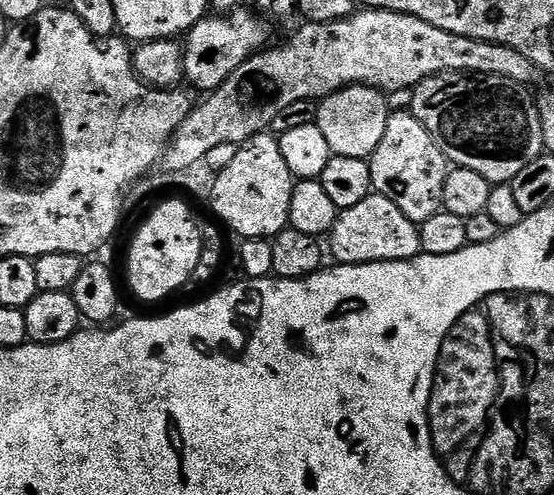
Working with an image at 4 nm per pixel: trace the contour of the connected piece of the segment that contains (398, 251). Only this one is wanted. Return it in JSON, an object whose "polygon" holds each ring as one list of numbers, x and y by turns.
{"polygon":[[370,193,363,203,355,203,355,207,347,207,340,210,337,222,333,224,333,230,327,235,327,249,333,252,332,260,338,265,366,265,376,261,410,261,413,257,420,257,421,231,418,222,407,219,391,199,387,199,378,193]]}

